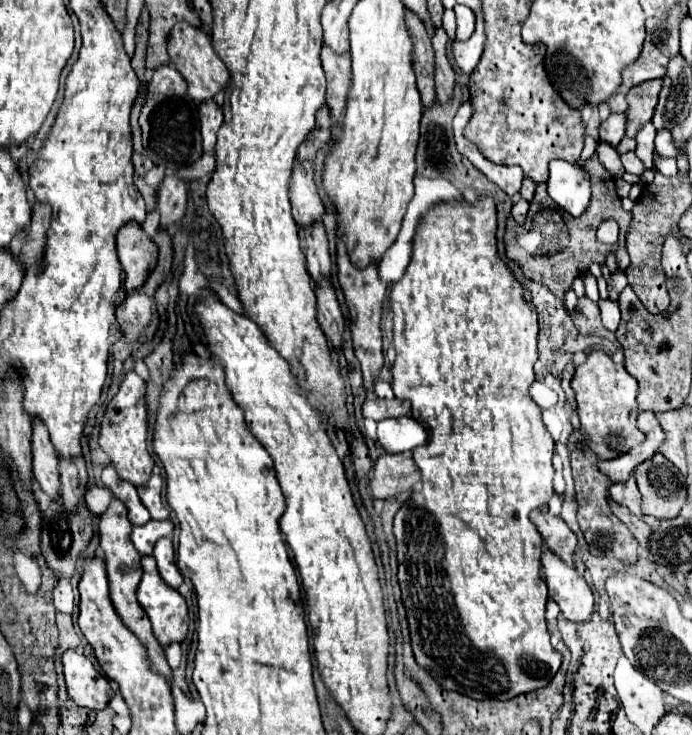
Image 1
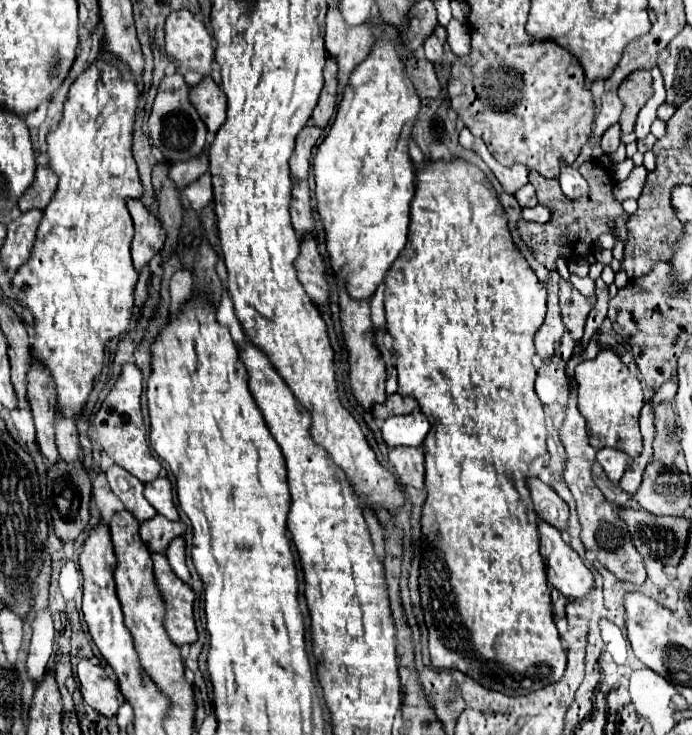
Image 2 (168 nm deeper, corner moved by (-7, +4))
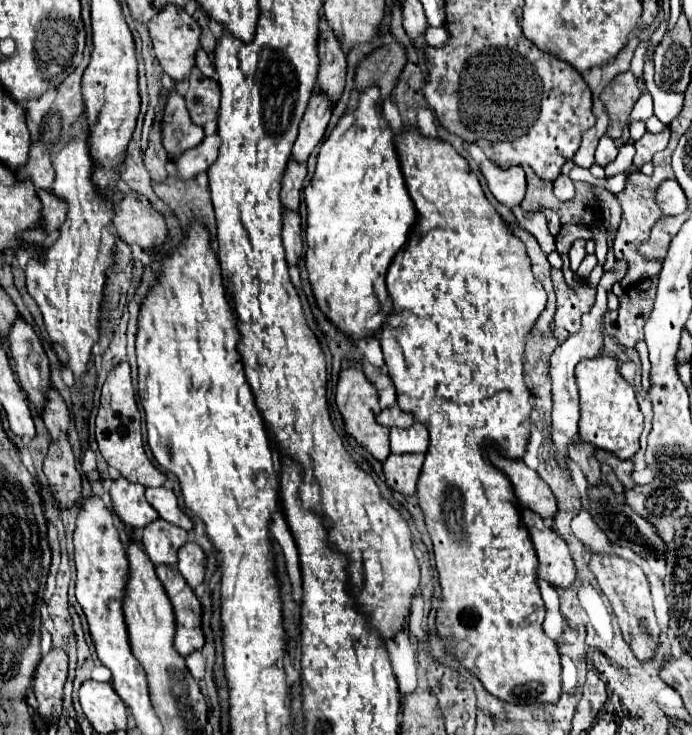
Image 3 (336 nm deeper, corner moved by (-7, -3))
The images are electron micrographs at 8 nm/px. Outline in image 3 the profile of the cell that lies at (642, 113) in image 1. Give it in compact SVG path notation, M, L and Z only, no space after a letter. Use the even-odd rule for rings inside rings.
M632 72L618 74L602 92L602 102L610 114L610 128L608 134L612 138L620 138L624 128L630 124L630 110L640 98L638 78Z

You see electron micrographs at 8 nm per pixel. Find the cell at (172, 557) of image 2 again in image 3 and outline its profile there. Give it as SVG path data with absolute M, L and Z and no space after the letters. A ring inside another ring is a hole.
M186 542L178 550L178 572L186 578L190 588L196 588L204 580L204 552L198 544Z

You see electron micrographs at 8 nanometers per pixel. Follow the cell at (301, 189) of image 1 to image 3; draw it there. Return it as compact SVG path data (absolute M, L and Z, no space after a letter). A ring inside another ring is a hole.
M314 94L308 102L308 110L300 124L300 134L292 148L292 158L296 162L306 164L310 152L314 150L314 146L322 140L326 132L330 114L332 114L332 104L328 102L328 98L322 94Z

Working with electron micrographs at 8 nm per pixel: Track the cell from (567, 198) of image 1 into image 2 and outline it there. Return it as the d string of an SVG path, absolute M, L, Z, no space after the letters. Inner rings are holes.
M562 167L560 169L560 175L558 175L558 181L560 181L560 187L562 187L562 193L570 199L580 199L584 195L588 195L588 183L586 179L580 175L578 169L572 169L572 167Z

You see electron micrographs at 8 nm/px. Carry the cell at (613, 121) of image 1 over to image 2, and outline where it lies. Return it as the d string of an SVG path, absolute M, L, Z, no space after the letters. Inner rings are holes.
M616 123L616 125L612 125L612 127L604 133L604 137L602 137L602 141L600 141L600 147L602 147L602 151L604 151L606 155L614 155L616 149L618 149L618 145L620 145L620 125Z

